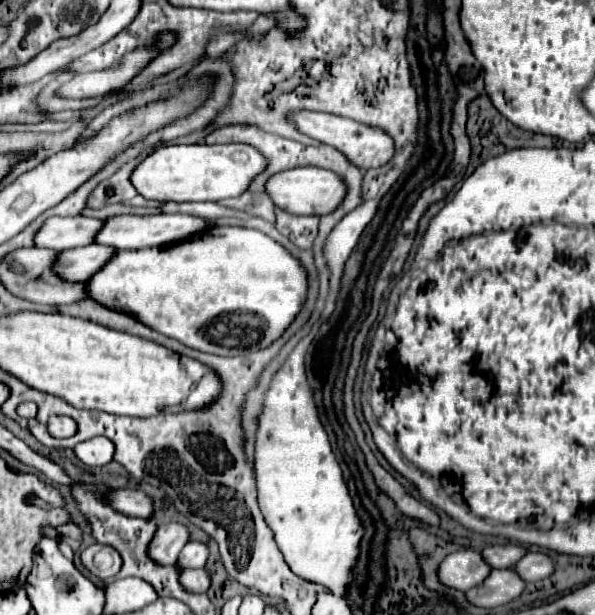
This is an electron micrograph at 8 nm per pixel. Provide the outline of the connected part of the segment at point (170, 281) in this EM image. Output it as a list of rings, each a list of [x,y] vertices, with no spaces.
[[[215,226],[203,236],[151,250],[119,250],[91,280],[91,298],[127,312],[181,344],[219,356],[269,348],[301,312],[309,276],[301,260],[267,234]]]

